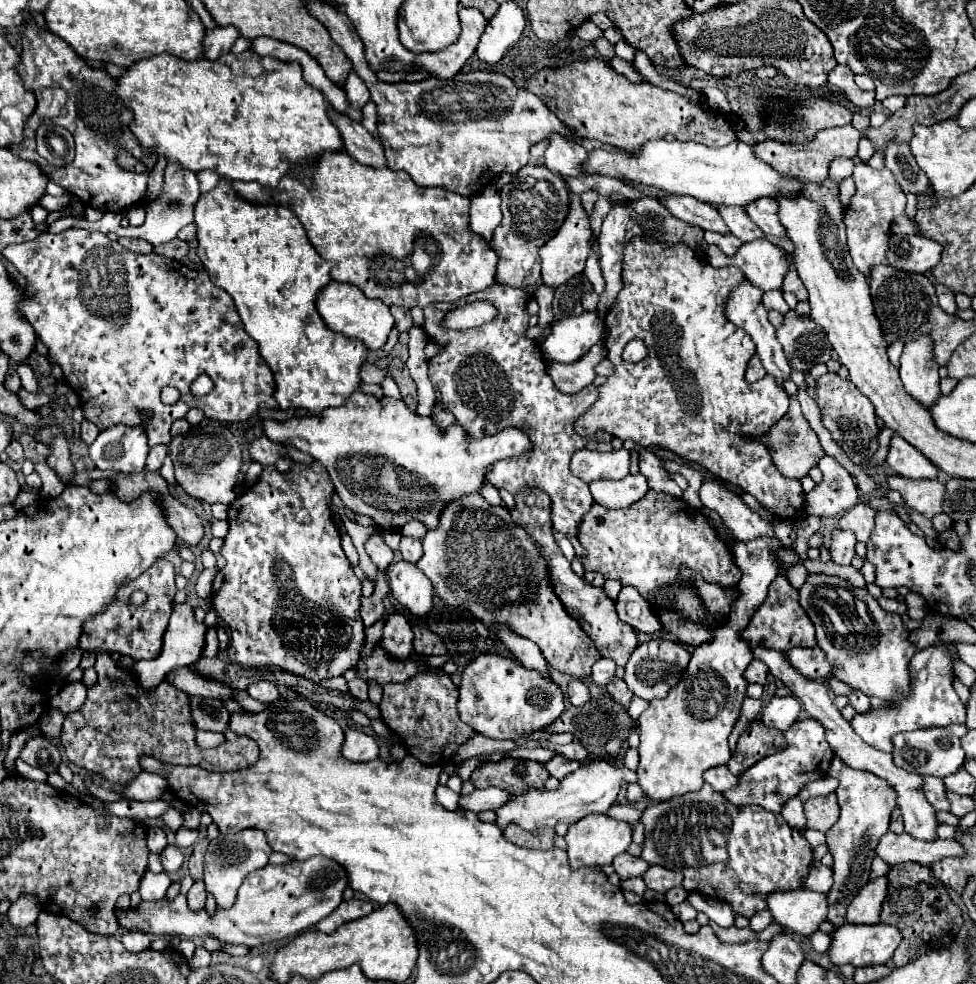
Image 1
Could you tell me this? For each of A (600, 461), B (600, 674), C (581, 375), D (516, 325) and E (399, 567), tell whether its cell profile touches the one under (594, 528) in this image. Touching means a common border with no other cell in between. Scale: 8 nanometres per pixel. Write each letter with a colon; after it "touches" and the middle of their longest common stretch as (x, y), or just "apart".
A: apart
B: apart
C: apart
D: touches (583, 518)
E: apart

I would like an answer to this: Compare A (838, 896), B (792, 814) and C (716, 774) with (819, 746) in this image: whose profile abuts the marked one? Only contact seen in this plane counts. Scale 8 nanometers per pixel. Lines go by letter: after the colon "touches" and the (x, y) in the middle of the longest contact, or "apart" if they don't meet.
A: touches (829, 765)
B: touches (786, 801)
C: touches (731, 787)

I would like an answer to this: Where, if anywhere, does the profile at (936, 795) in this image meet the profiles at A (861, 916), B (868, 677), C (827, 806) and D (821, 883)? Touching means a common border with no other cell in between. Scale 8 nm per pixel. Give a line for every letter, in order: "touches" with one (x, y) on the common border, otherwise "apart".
A: apart
B: apart
C: apart
D: apart

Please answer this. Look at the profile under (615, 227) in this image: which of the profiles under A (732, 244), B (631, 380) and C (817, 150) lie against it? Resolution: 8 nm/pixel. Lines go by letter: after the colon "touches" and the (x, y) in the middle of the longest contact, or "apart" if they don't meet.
A: touches (704, 239)
B: touches (649, 241)
C: apart

